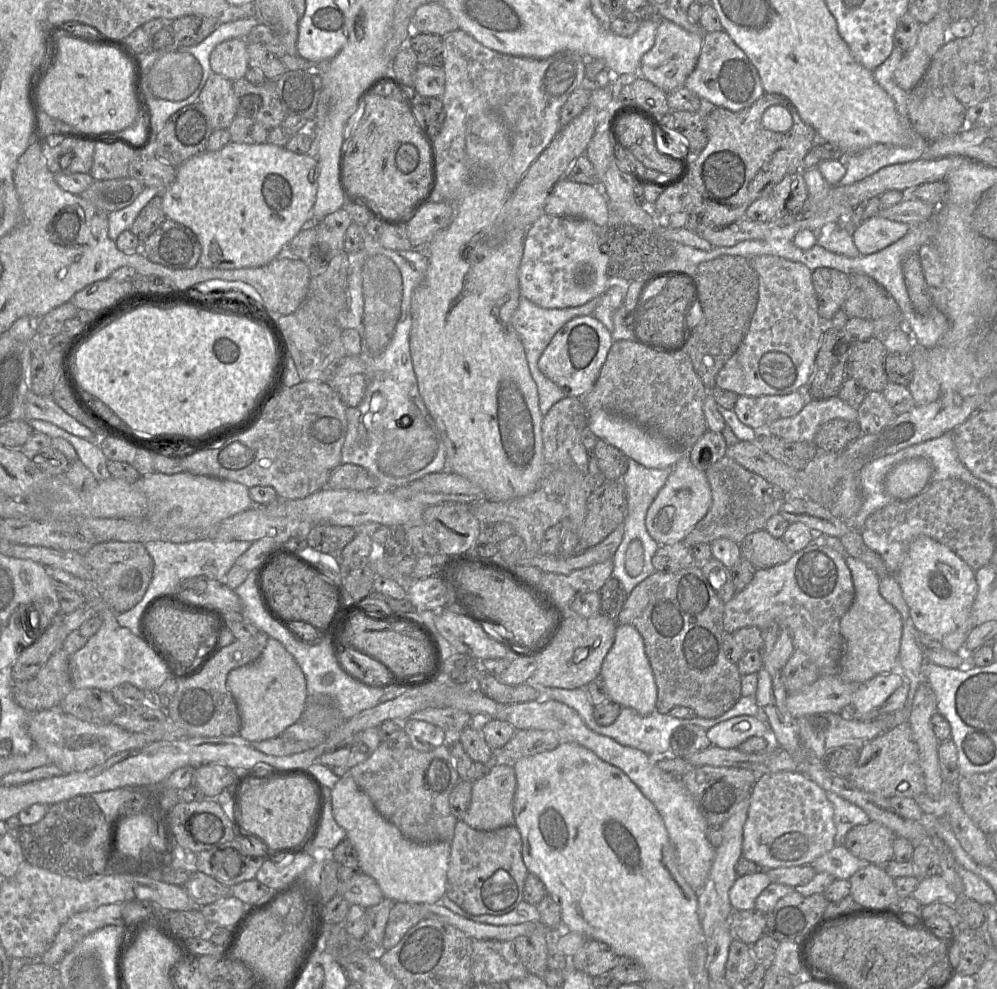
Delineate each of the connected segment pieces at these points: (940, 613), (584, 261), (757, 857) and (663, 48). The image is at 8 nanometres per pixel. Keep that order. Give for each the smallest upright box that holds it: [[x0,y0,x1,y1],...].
[[895,536,977,639],[519,214,610,308],[742,772,835,870],[638,20,702,93]]

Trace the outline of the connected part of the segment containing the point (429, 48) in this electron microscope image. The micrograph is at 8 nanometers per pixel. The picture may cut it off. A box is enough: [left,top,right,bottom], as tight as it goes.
[409,33,444,68]

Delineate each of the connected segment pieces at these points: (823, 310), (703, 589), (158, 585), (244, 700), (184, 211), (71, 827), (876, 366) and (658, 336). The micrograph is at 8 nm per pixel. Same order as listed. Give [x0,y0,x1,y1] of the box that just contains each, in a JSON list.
[[812,268,854,326],[616,563,742,719],[116,540,251,637],[227,638,307,741],[161,141,318,269],[11,795,112,879],[847,337,888,392],[633,276,693,346]]

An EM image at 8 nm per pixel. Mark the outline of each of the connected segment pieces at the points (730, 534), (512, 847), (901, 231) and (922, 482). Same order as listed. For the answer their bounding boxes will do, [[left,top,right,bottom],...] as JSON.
[[684,455,787,547],[446,820,528,915],[854,216,911,255],[884,458,933,501]]

